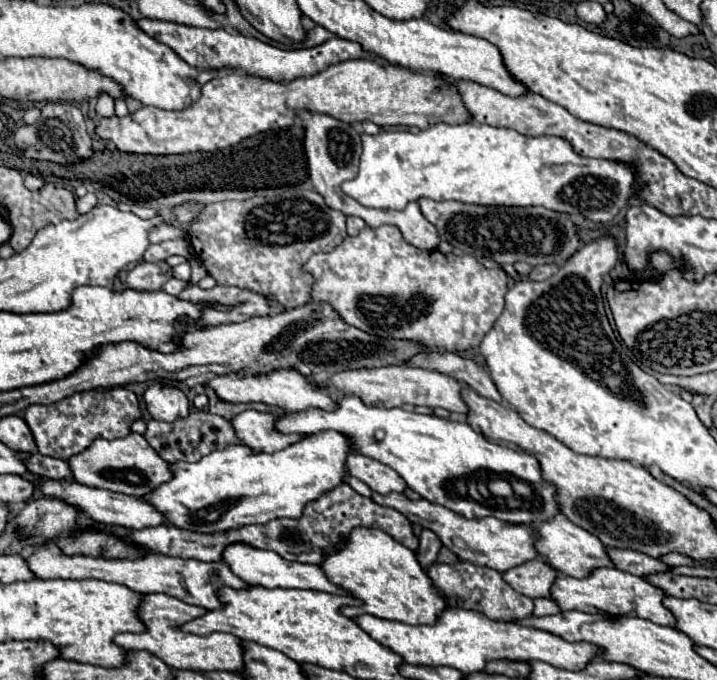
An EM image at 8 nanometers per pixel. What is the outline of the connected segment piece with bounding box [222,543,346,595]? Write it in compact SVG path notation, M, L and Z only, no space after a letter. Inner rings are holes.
M230 543L222 551L222 561L248 585L262 585L268 589L274 587L286 587L286 589L314 589L314 591L324 591L324 593L338 593L344 595L344 589L338 589L334 583L328 581L328 577L322 573L318 565L308 565L308 563L296 563L296 561L286 561L274 551L264 551L256 549L246 543Z

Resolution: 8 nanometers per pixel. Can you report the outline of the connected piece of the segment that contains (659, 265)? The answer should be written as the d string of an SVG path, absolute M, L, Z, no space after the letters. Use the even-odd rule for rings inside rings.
M652 253L650 265L652 265L654 269L662 271L662 273L668 271L668 269L678 269L678 265L674 263L674 259L672 259L670 255L666 255L666 253Z

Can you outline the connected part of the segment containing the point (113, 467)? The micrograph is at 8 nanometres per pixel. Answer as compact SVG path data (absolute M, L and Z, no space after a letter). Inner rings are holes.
M130 433L122 439L94 439L88 449L72 455L68 459L68 465L74 481L82 485L134 497L142 497L146 489L154 489L154 485L162 485L162 481L170 479L170 469L166 469L168 463L162 461L162 457L158 457L148 441L138 433Z

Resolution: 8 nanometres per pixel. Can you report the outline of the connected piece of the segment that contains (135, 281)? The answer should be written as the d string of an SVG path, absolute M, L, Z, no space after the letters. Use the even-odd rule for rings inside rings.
M140 261L126 275L126 289L134 289L134 291L158 291L170 277L172 277L172 269L164 261L160 261L160 263Z

